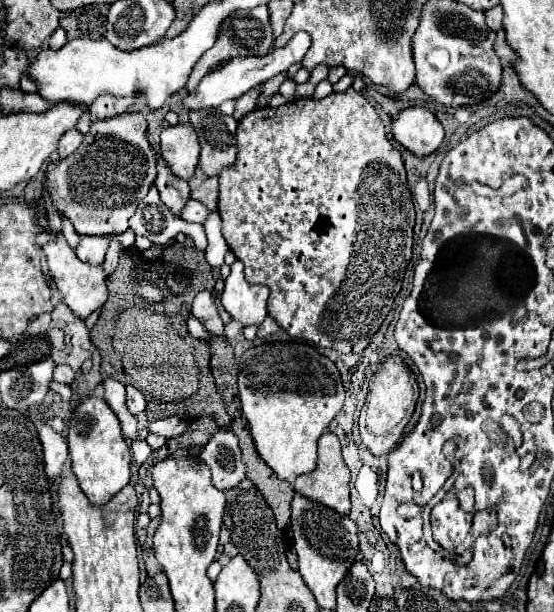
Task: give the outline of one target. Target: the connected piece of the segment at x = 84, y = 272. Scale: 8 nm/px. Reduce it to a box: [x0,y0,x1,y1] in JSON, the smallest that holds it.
[44,234,108,320]

